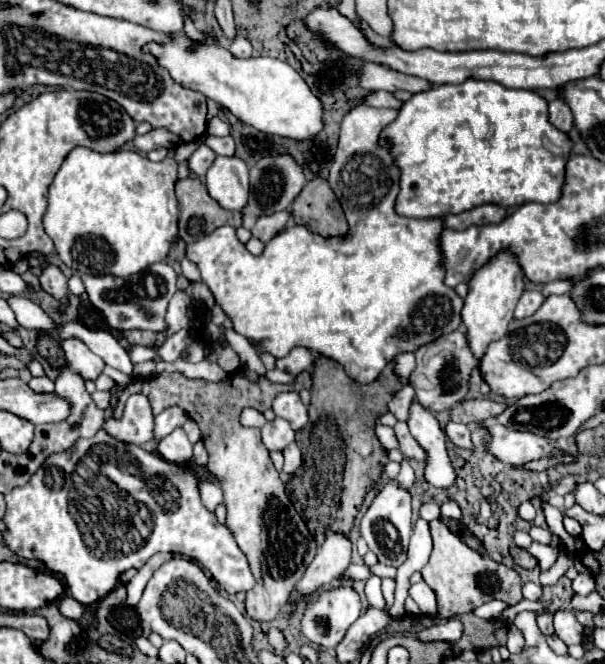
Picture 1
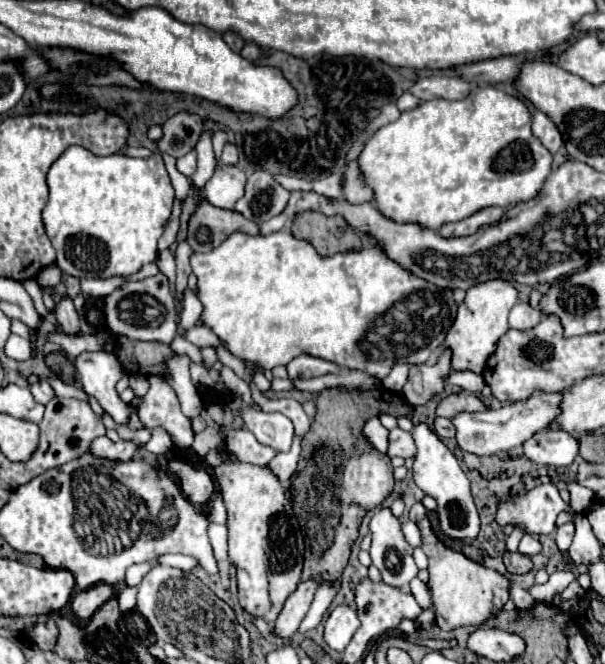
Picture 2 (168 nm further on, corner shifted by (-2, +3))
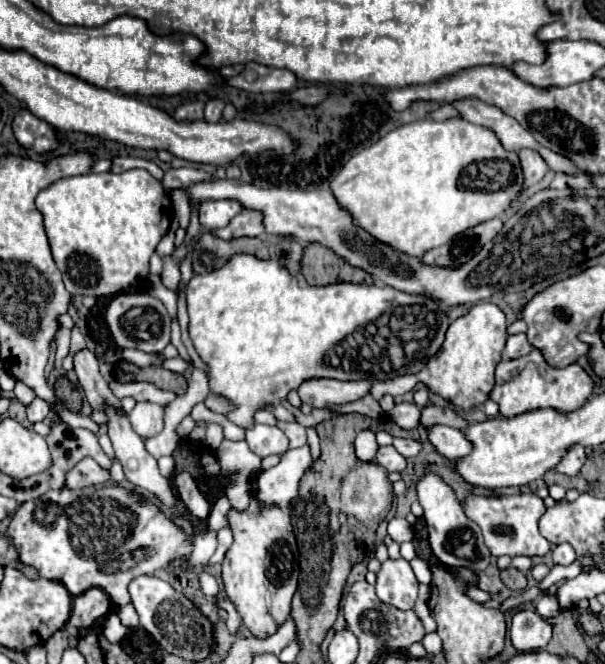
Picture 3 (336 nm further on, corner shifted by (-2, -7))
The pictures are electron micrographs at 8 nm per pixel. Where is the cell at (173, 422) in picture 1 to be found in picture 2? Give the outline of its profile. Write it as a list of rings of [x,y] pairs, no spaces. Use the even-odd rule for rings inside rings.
[[[161,427],[153,429],[151,441],[145,445],[145,449],[151,451],[151,453],[155,453],[155,455],[165,455],[165,453],[171,451],[171,447],[173,447],[173,445],[171,445],[171,439],[169,439],[167,431],[161,429]]]

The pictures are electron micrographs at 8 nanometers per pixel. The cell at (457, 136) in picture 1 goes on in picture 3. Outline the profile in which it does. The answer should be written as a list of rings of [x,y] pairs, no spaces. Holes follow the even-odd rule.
[[[451,117],[447,121],[421,119],[389,131],[389,135],[345,163],[337,173],[337,179],[333,179],[331,191],[341,207],[351,211],[355,223],[365,227],[375,239],[421,257],[425,251],[453,239],[453,235],[459,235],[477,223],[501,217],[511,203],[521,197],[523,181],[519,153],[507,151],[493,129],[473,125],[463,117]]]

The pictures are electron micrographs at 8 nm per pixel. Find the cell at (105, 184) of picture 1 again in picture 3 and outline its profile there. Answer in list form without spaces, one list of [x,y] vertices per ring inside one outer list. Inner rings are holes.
[[[145,169],[63,177],[45,187],[37,195],[35,203],[43,213],[53,259],[63,273],[65,289],[71,295],[109,297],[145,279],[149,275],[149,257],[155,253],[157,243],[163,239],[171,225],[171,199],[163,185]]]

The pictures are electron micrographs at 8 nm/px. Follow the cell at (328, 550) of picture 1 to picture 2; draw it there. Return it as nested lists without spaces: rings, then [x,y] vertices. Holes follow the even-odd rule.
[[[303,581],[295,589],[295,593],[289,595],[289,599],[285,601],[285,605],[283,605],[277,621],[273,623],[273,633],[277,637],[293,639],[293,635],[299,629],[299,623],[303,621],[303,617],[309,611],[309,605],[313,601],[313,595],[315,595],[317,587],[319,585],[315,581]]]

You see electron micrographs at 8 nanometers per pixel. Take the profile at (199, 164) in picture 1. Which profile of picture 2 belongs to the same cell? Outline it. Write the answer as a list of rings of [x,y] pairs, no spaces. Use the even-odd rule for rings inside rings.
[[[195,151],[177,159],[177,171],[183,173],[185,177],[191,177],[195,173],[195,165],[197,165],[197,153]]]

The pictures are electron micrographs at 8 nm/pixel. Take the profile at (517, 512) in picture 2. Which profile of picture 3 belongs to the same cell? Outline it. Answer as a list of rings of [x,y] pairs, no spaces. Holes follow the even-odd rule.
[[[521,493],[511,497],[469,497],[465,501],[465,513],[483,529],[485,545],[495,557],[499,555],[545,555],[549,541],[539,533],[539,519],[545,513],[545,503],[535,493]]]

